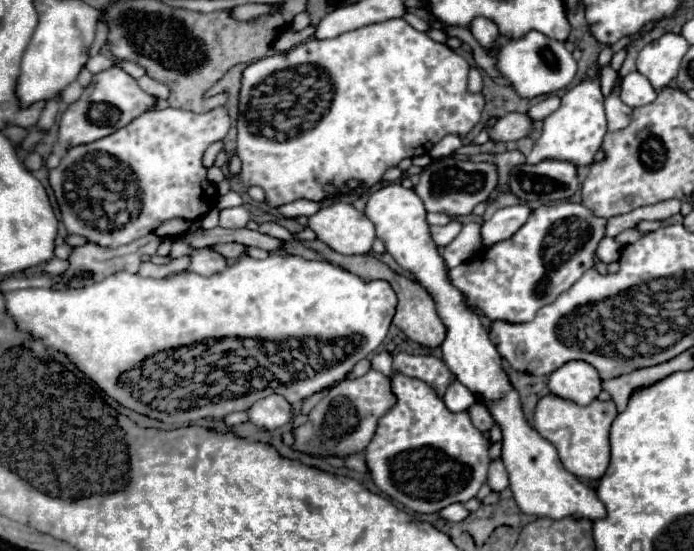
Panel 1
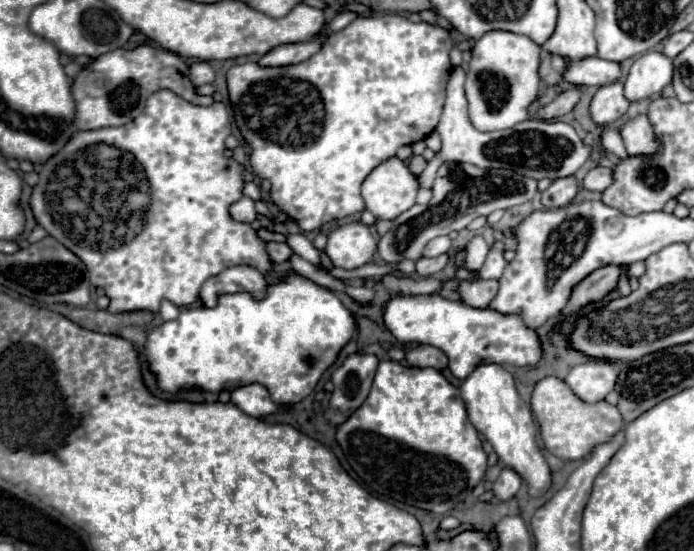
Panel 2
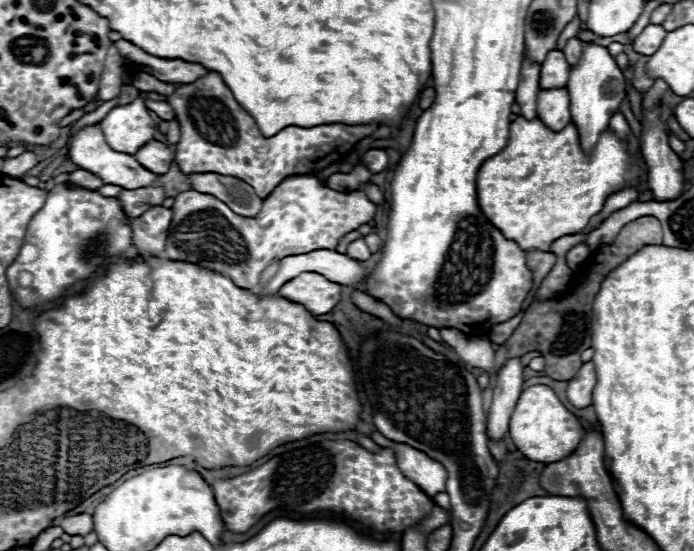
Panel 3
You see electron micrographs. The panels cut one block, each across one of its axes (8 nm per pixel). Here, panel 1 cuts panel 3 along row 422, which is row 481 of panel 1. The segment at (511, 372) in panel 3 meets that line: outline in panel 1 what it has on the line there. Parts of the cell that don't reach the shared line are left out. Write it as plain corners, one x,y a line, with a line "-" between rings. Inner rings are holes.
500,458
492,460
490,462
490,470
488,470
488,486
494,490
494,492
502,492
504,488
508,488
508,472
502,464

